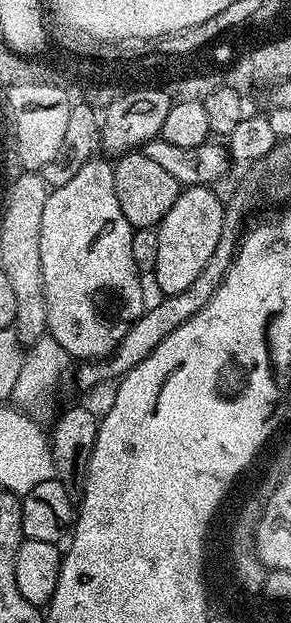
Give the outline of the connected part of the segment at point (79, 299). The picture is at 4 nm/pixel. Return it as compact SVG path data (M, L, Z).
M101 155L93 156L90 161L83 163L83 168L68 183L63 183L63 187L52 190L47 199L47 207L43 207L43 223L39 223L39 258L42 264L42 285L46 299L47 333L48 336L56 339L59 347L66 349L70 358L81 361L96 361L106 357L111 351L115 351L119 339L123 339L123 335L127 335L127 331L131 331L131 323L135 323L135 319L139 319L139 315L146 310L141 290L141 274L135 267L135 259L131 259L131 239L134 228L127 223L127 219L119 207L119 198L115 195L113 165L105 162L104 159L106 160Z

